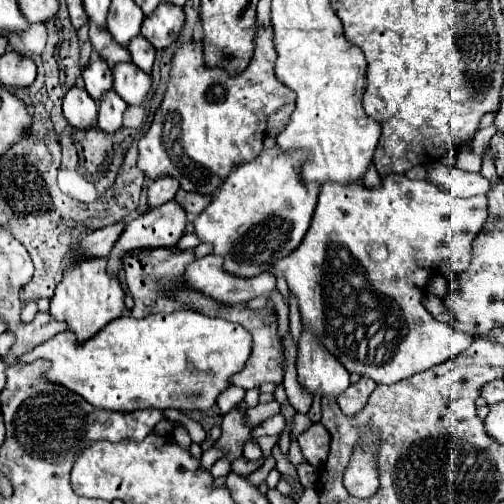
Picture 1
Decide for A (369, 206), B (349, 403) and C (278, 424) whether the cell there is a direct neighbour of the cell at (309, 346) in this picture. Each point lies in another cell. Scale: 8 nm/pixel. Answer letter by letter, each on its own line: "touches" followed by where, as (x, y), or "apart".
A: touches (327, 350)
B: touches (343, 392)
C: apart

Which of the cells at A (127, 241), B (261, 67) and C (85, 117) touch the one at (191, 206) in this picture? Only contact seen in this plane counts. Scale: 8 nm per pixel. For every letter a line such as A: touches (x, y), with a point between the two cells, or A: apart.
A: touches (180, 206)
B: touches (195, 192)
C: apart

